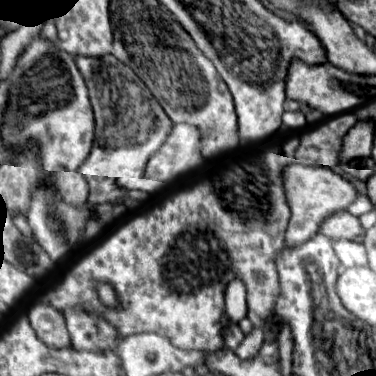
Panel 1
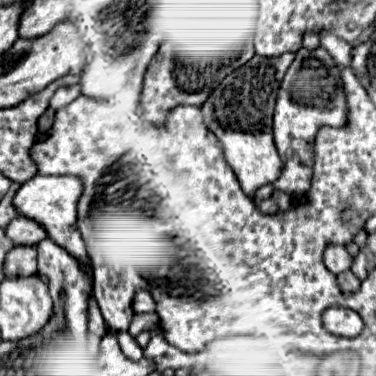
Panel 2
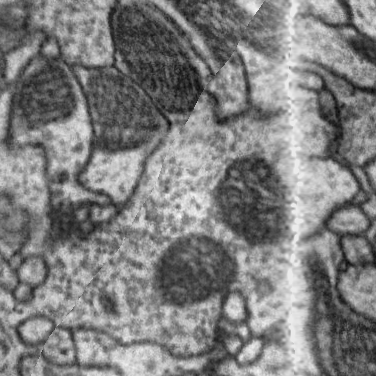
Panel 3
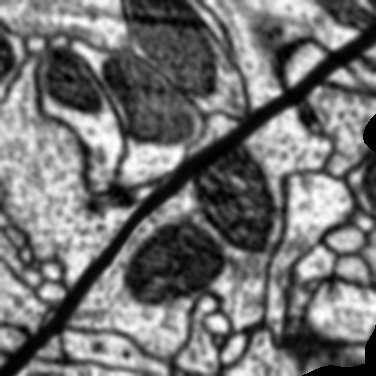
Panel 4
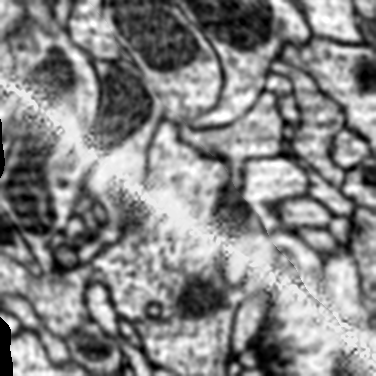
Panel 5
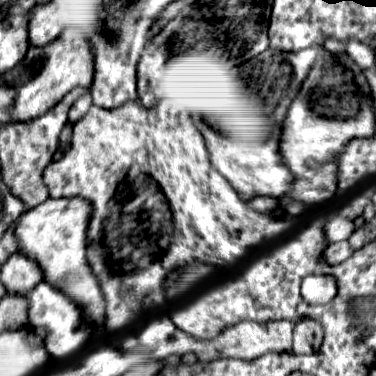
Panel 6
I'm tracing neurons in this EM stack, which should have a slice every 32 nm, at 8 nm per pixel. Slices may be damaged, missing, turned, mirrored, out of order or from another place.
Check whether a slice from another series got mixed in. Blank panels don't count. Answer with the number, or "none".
none

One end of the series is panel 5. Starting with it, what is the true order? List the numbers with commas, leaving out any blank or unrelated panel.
5, 1, 3, 2, 6, 4

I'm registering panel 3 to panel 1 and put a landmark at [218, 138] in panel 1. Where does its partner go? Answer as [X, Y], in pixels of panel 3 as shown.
[228, 106]

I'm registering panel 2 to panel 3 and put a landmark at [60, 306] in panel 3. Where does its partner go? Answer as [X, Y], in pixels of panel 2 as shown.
[313, 294]

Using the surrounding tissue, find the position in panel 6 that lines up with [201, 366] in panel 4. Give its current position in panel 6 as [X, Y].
[160, 350]

